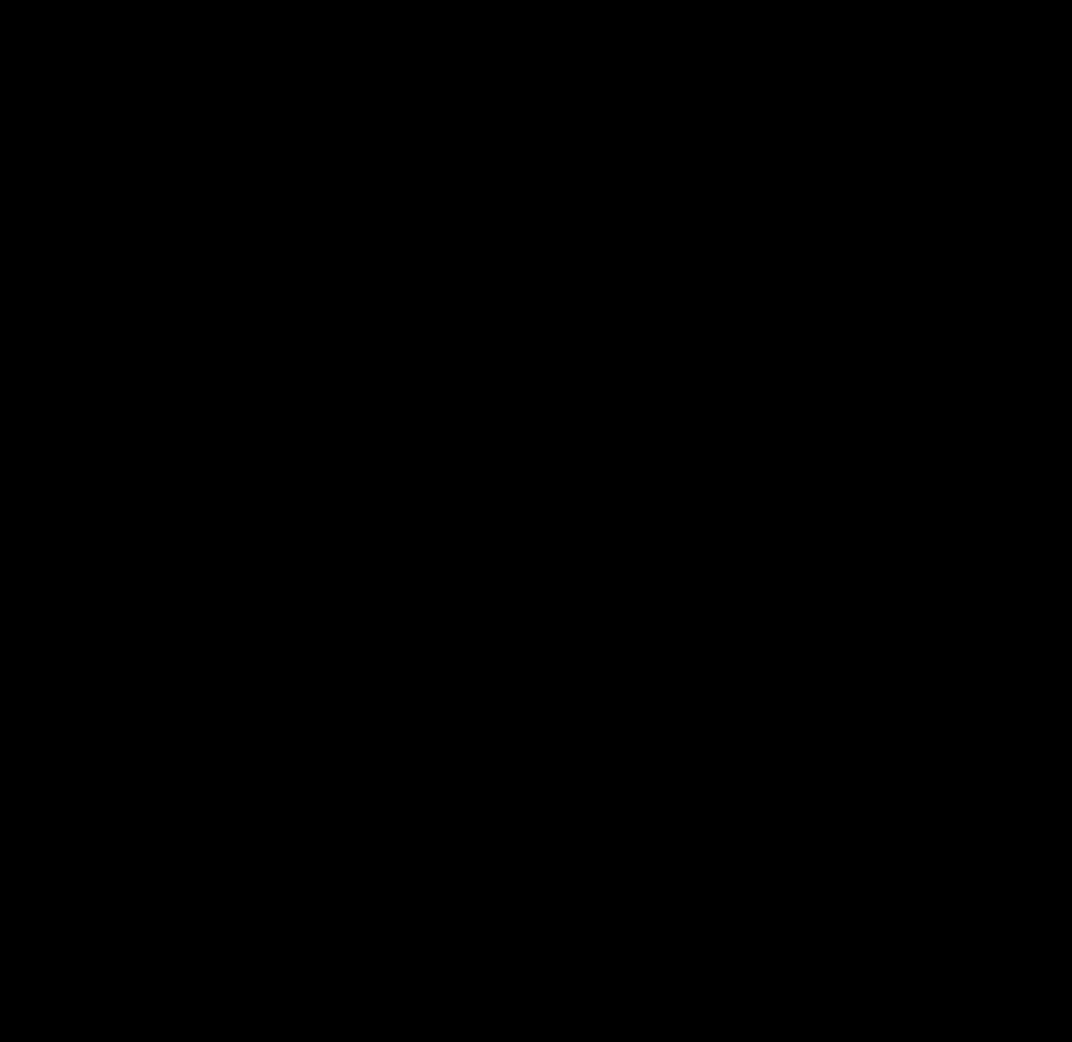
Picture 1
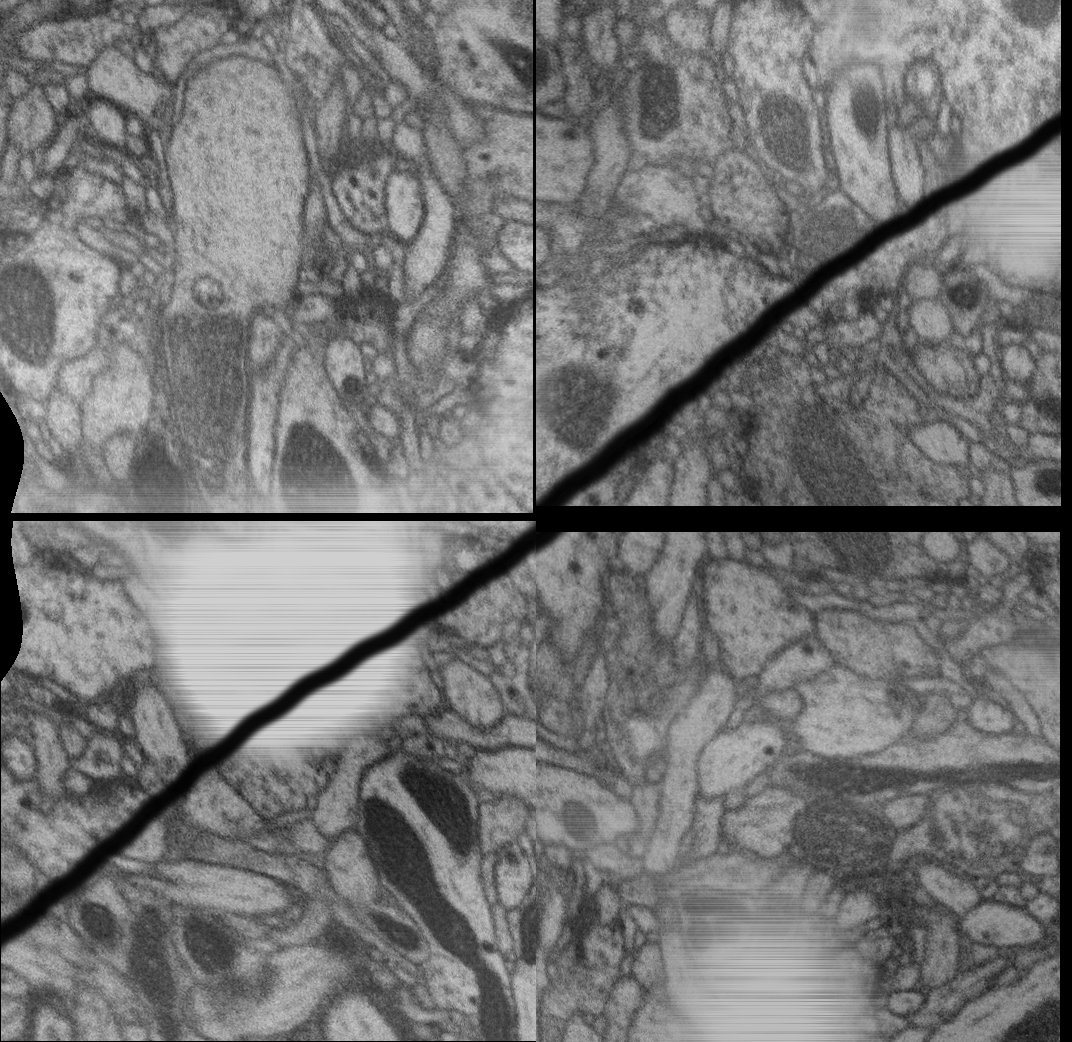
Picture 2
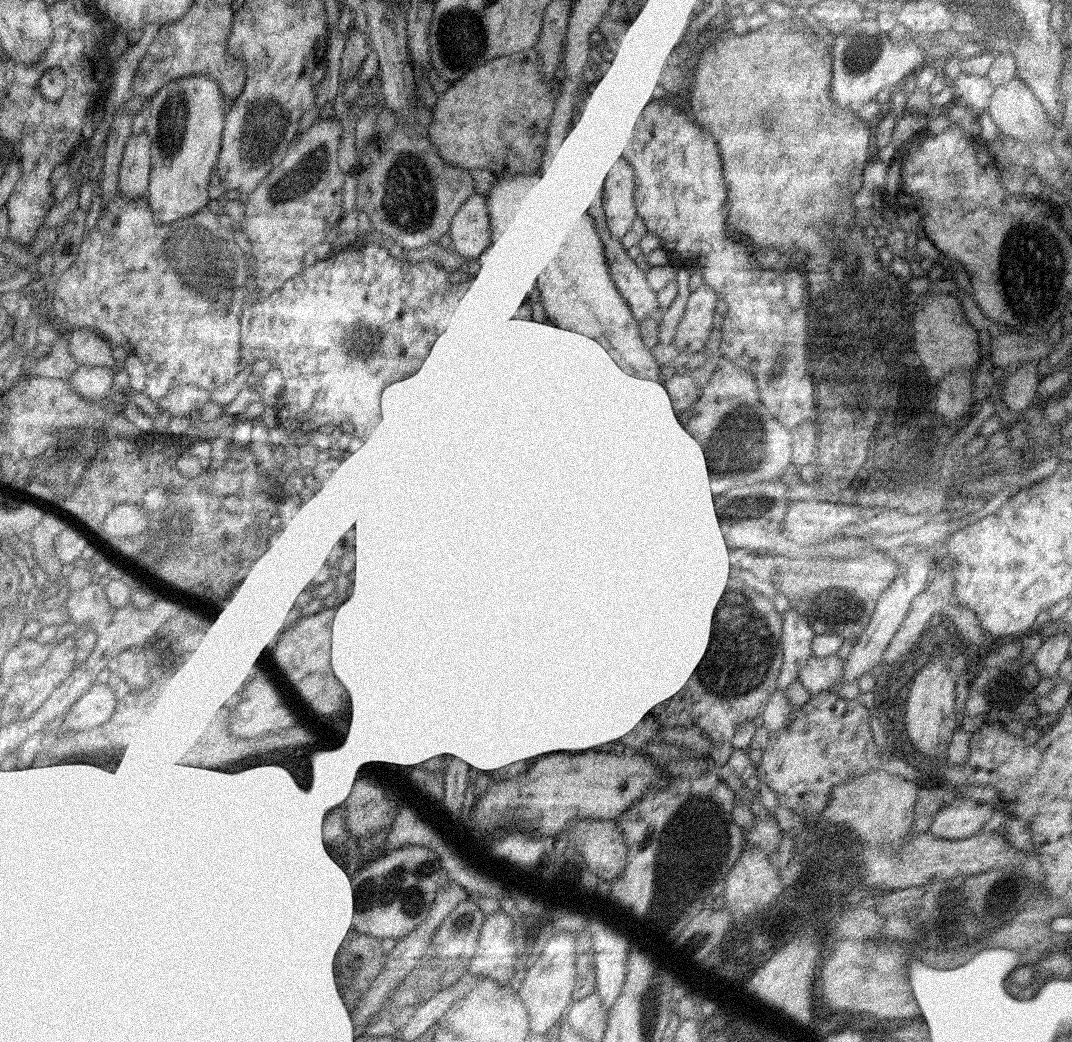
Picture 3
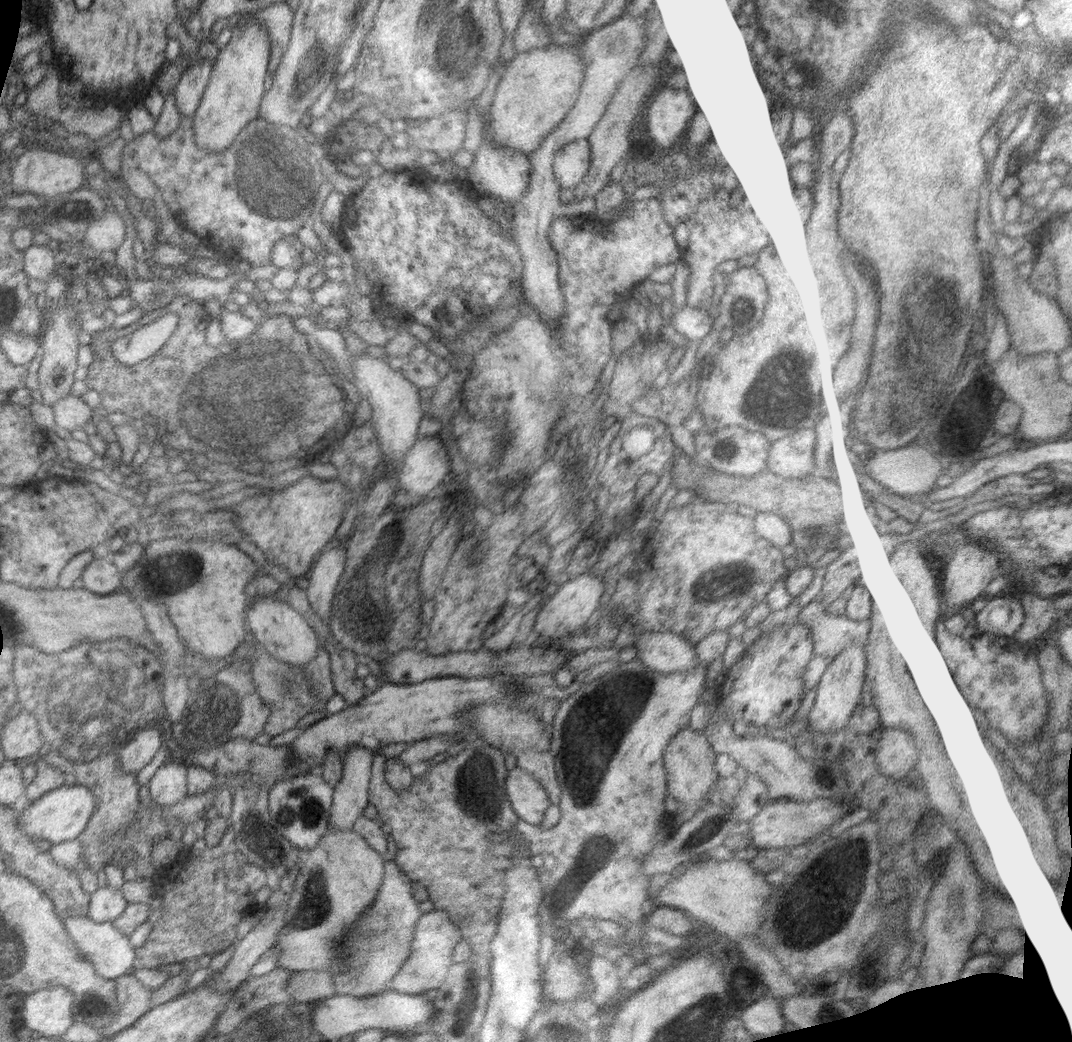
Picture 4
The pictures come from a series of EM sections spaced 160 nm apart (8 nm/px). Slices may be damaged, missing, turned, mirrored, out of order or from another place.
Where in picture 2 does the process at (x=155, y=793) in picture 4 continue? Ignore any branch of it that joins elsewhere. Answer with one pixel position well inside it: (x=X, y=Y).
(x=858, y=908)

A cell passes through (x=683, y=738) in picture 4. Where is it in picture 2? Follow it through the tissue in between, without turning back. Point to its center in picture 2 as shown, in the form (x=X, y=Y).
(x=352, y=871)

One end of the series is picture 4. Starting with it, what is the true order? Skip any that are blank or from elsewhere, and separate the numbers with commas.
4, 2, 3

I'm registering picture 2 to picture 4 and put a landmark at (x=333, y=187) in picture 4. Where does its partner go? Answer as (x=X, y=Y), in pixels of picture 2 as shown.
(x=775, y=264)

